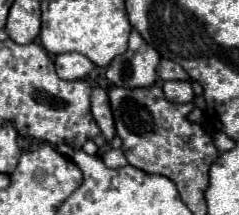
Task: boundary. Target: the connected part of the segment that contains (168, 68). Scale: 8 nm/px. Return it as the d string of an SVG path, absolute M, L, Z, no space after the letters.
M161 60L159 62L159 66L157 66L157 76L159 76L159 80L189 80L189 74L185 74L185 70L179 66L179 64L175 64L175 62L171 62L171 60Z

